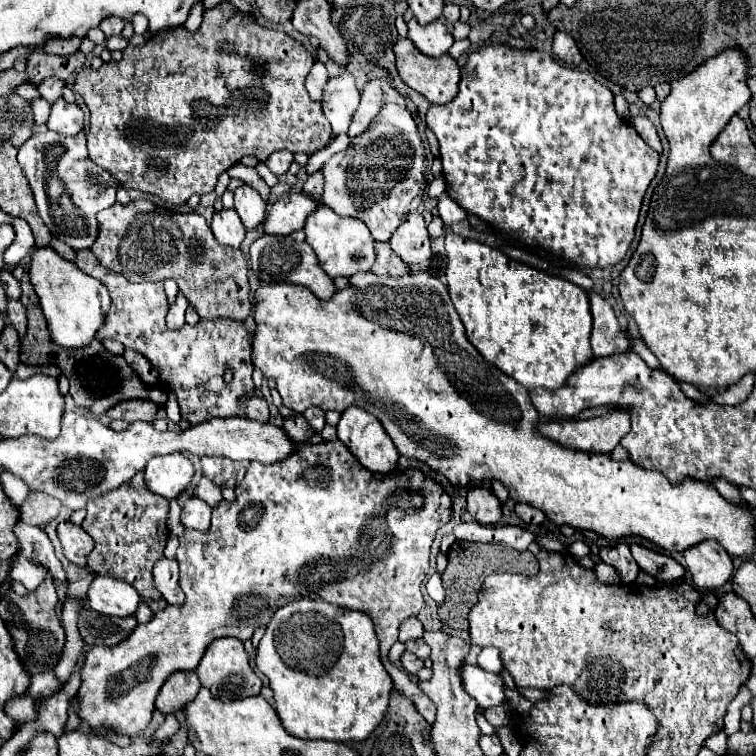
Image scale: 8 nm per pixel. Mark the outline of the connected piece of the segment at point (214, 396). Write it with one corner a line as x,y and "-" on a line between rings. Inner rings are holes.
78,255
74,263
88,275
100,279
108,287
110,297
112,297
112,309
106,313
106,321
104,321
102,329
98,331
96,339
98,341
114,339
114,341
120,341
126,349
142,353
158,369
160,387
164,391
172,391
176,395
182,419
186,419
194,427
212,419
212,417
244,417
244,419
254,419
254,421
268,421
268,417
270,417
268,403
262,397
254,395
254,381
252,381
254,365
252,365
250,353
252,353
252,337
256,333
256,323
254,323
252,315
250,315
250,319
246,319
246,323
234,323
234,319
212,319
212,321
200,319
196,325
186,323
182,329
170,331
164,323
170,305
168,305
168,297
166,297
162,281
158,281
158,283
130,283
122,275
116,275
114,271
104,269
94,257
82,259
-
226,365
230,365
234,369
234,379
230,383
226,383
222,379
-
244,393
248,393
250,397
248,397
248,401
242,403
240,395
244,395

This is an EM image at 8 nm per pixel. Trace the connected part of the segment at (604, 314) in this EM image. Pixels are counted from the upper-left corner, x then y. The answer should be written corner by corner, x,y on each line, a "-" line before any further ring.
590,293
590,311
594,319
592,337
590,337
594,357
606,357
628,351
630,345
622,333
622,327
618,325
618,319
610,303
596,293

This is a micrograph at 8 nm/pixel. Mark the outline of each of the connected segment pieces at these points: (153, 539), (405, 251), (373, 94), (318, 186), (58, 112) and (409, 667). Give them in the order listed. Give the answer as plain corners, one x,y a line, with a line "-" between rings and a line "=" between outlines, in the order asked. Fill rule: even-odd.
142,473
100,499
92,499
86,507
88,515
82,523
86,533
94,539
94,549
88,555
88,567
94,573
108,573
128,581
132,587
136,587
144,601
162,599
158,589
154,589
152,567
158,559
162,559
162,551
170,537
170,529
166,525
168,509
170,501
148,491
=
412,211
406,221
396,229
390,239
392,251
410,267
416,263
424,263
432,257
430,251
430,235
424,225
424,217
418,211
=
374,79
368,81
362,89
362,99
360,99
360,107
354,113
352,125
348,129
350,137
358,137
368,125
370,121
378,115
378,111
386,105
386,103
398,103
404,105
404,97
384,79
=
316,171
308,177
308,181
304,183
304,193
312,195
314,199
322,197
322,187
324,187
324,179
322,179
322,171
=
58,99
52,105
52,113
48,119
48,129
60,135
76,135
84,127
84,113
76,103
66,103
=
406,653
406,655
402,655
402,663
404,663
406,671
408,671
408,673
412,673
412,675
416,675
416,673
424,667
422,659
418,659
414,653

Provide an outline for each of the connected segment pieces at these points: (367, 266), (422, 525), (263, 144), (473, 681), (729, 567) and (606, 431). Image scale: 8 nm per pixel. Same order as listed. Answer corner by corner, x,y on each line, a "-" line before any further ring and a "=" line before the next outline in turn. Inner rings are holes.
320,205
314,213
308,215
306,225
304,225
304,233
306,233
306,243
318,255
320,267
332,279
336,279
336,277
352,277
354,273
370,271
372,265
374,265
374,261
376,261
374,237
370,235
368,227
360,219
336,215
326,205
=
326,441
326,443
314,443
314,445
302,445
290,459
276,463
276,465
262,465
262,463
250,463
242,483
236,487
236,499
234,501
220,501
214,511
212,511
212,525
208,531
184,531
184,535
180,537
180,547
176,553
176,561
180,565
180,585
184,587
186,593
186,603
180,607
168,605
164,611
158,611
154,615
152,621
138,625
132,635
122,641
116,647
92,647
86,653
84,665
80,669
80,689
78,689
78,707
74,707
74,711
78,711
78,717
82,719
82,723
86,723
88,731
94,733
96,727
106,727
112,733
118,735
126,735
126,737
134,737
140,735
142,729
146,729
146,725
150,723
152,717
152,709
154,709
154,699
160,691
160,687
164,685
164,681
168,679
168,675
172,675
174,671
194,671
202,659
202,655
206,653
206,647
220,639
220,637
236,637
240,641
246,641
252,637
252,633
258,627
266,627
266,623
270,623
272,615
276,613
276,609
280,609
282,605
290,603
290,601
298,601
298,599
314,599
314,601
328,601
332,605
338,607
346,607
346,609
358,609
364,611
376,625
376,635
380,641
380,653
382,653
382,663
386,667
386,671
390,673
390,677
394,679
396,689
400,689
406,697
410,697
416,705
416,709
420,711
420,715
432,725
436,719
436,707
434,703
428,699
428,695
418,689
416,685
412,685
412,681
408,679
406,673
402,673
400,669
392,667
386,659
388,649
398,641
398,627
404,619
408,617
418,617
418,613
424,609
424,597
420,593
420,583
424,581
426,573
428,573
428,557
430,557
430,547
432,541
436,537
436,531
440,527
444,527
448,521
452,519
452,497
446,493
446,489
430,479
428,475
424,475
420,469
396,469
390,471
390,475
378,475
374,471
366,471
366,467
362,467
358,463
358,459
354,459
354,455
350,455
350,449
342,443
342,441
=
224,1
224,3
216,5
214,9
204,11
204,21
202,21
200,29
194,33
186,31
184,27
168,29
166,33
150,39
148,43
144,43
140,47
128,45
124,49
124,59
120,63
110,61
110,63
104,63
98,71
86,67
78,73
78,77
72,85
72,91
80,93
86,107
90,109
90,129
88,129
90,161
94,161
98,167
110,171
114,175
116,183
124,189
138,189
144,193
158,195
162,201
166,201
170,205
182,205
192,195
206,195
206,193
214,191
216,175
220,175
222,171
236,165
244,155
254,155
258,161
266,161
266,157
272,151
280,151
280,149
286,149
292,153
302,151
302,153
312,155
314,151
318,151
318,149
326,147
326,143
330,143
330,133
332,133
328,119
322,115
322,103
312,101
304,87
304,81
306,81
312,65
314,65
314,57
308,53
308,49
302,43
298,43
284,31
276,31
276,29
258,25
252,15
242,13
242,11
234,9
228,1
=
464,663
462,681
464,681
464,689
468,691
468,695
472,695
482,709
504,705
508,701
504,693
506,685
500,675
494,675
480,667
472,667
=
714,539
686,549
684,557
698,589
720,589
734,573
732,557
=
610,411
602,417
564,423
546,421
538,425
538,433
542,437
548,437
562,447
596,455
610,455
628,431
630,417
626,411

